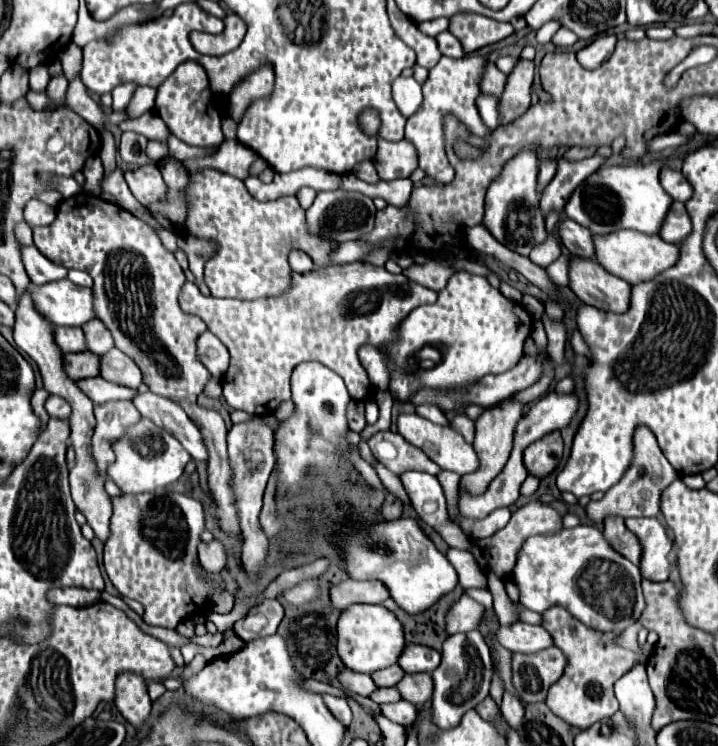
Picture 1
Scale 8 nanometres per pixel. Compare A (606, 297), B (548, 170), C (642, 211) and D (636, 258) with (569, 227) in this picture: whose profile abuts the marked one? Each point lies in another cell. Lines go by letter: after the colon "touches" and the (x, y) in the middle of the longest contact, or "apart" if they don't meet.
A: touches (582, 257)
B: apart
C: touches (579, 223)
D: touches (593, 246)

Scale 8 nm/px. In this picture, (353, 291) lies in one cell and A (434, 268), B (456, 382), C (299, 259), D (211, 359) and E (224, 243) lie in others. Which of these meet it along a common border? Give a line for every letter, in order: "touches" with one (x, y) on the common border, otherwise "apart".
A: touches (417, 283)
B: touches (406, 316)
C: touches (302, 272)
D: touches (225, 348)
E: touches (255, 298)

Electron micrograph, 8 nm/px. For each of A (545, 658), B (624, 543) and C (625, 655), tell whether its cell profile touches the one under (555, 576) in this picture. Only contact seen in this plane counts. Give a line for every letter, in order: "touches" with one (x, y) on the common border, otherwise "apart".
A: apart
B: touches (617, 551)
C: touches (580, 620)

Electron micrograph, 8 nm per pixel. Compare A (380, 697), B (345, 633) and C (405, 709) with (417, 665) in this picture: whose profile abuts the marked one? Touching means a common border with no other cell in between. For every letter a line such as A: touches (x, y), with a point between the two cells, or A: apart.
A: apart
B: touches (400, 653)
C: apart

